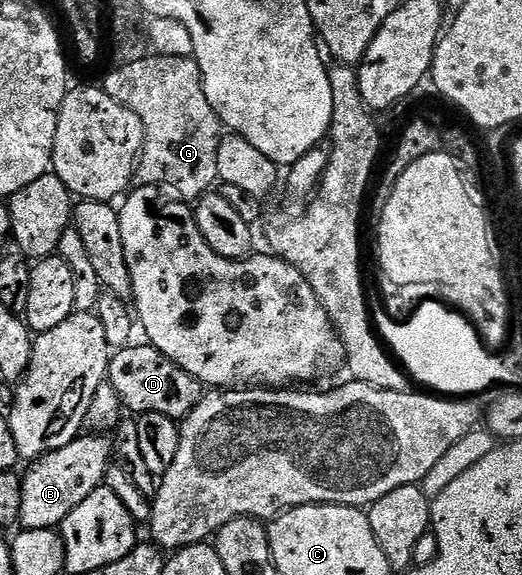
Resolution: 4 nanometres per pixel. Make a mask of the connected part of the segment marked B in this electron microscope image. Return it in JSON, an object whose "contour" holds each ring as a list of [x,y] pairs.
{"contour":[[[104,434],[79,435],[58,451],[50,451],[33,461],[23,475],[23,503],[20,508],[20,526],[28,529],[58,528],[81,502],[103,485],[113,459],[113,441]]]}

